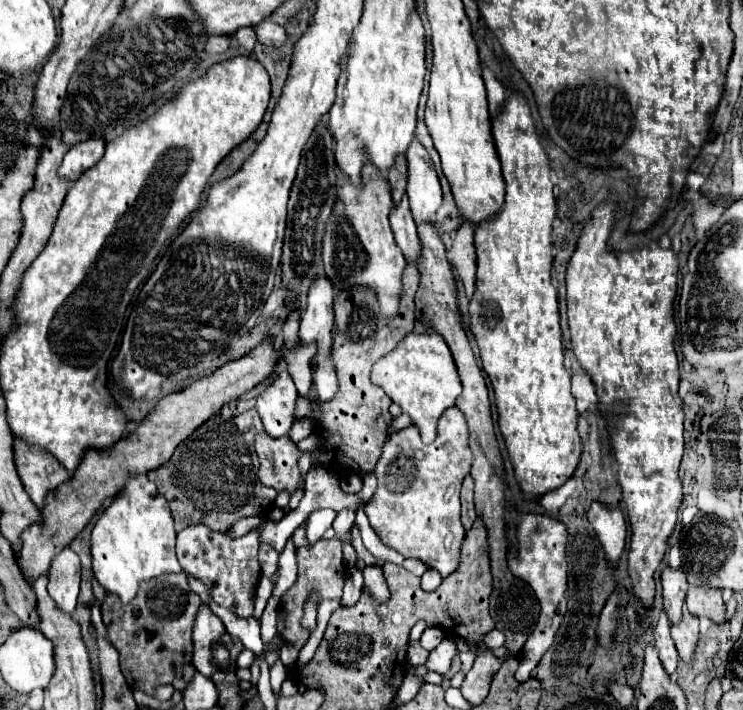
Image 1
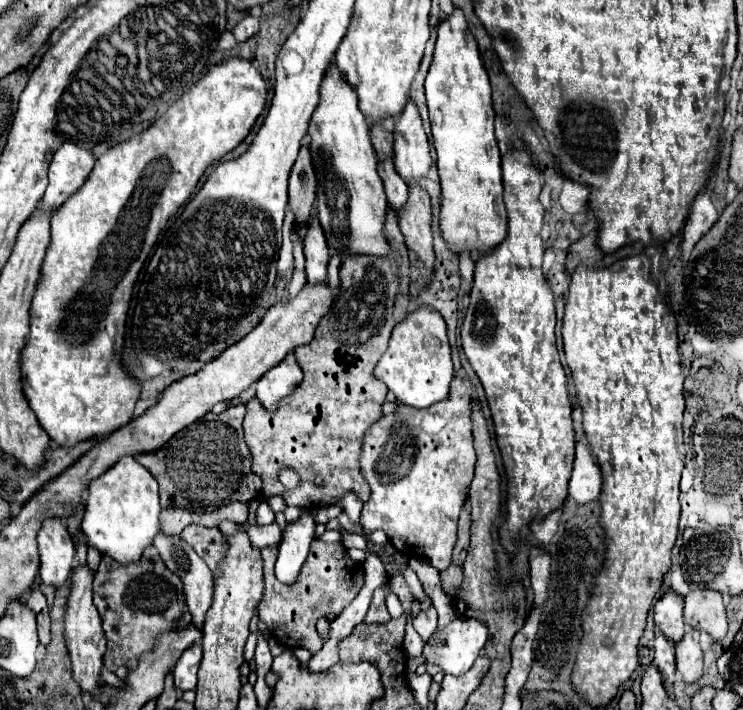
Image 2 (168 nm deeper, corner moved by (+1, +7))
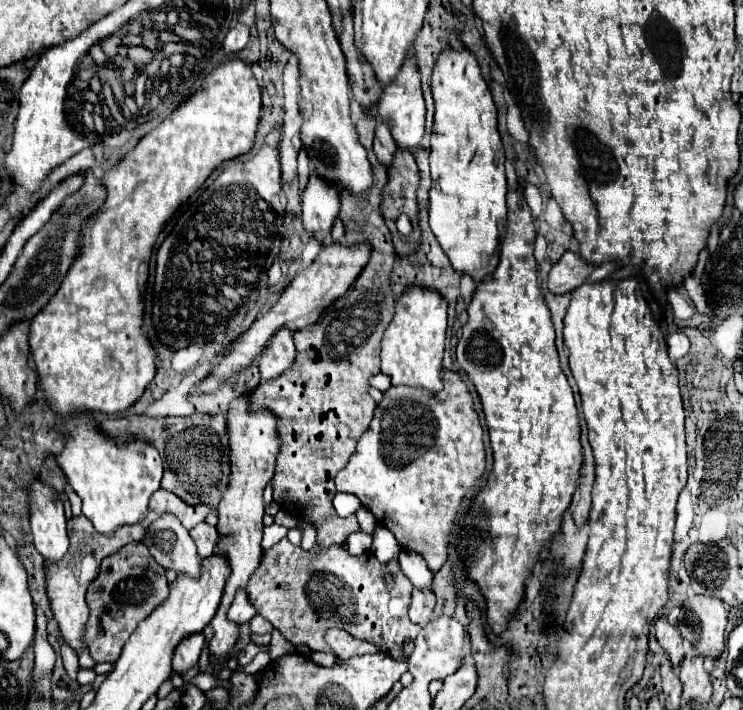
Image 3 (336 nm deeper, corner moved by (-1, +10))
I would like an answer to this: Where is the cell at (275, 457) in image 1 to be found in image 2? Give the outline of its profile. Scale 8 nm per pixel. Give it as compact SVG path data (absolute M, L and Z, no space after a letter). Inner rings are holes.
M388 208L386 216L386 236L392 244L392 256L346 256L342 260L340 294L334 298L330 312L320 320L314 340L294 352L304 372L304 380L296 392L292 392L272 416L264 412L256 398L246 404L244 436L252 454L252 472L262 476L262 494L280 494L288 506L328 506L346 490L358 492L362 502L370 496L368 482L360 472L360 454L364 434L384 416L382 404L388 392L388 388L372 376L372 370L388 348L390 332L406 318L410 298L408 248L392 208ZM284 466L300 474L302 484L296 490L286 490L280 484L278 472ZM316 474L324 478L324 492L312 484Z

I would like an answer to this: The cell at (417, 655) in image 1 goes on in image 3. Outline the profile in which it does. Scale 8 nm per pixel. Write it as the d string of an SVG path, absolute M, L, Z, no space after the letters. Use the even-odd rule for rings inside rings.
M360 509L360 511L356 511L356 517L358 517L358 523L360 523L360 529L364 531L364 533L372 533L374 531L374 527L376 527L376 519L374 519L374 515L368 511L368 509Z

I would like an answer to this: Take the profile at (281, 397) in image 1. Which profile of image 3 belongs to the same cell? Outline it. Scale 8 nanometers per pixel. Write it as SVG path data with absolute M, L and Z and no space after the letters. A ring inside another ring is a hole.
M288 327L278 329L278 333L274 333L270 337L270 341L266 343L262 355L260 355L260 375L262 381L270 381L280 377L286 369L290 369L290 365L294 363L296 357L296 349L292 343L292 331Z

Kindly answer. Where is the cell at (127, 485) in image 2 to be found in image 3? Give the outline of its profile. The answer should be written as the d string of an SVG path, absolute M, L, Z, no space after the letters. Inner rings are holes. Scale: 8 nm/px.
M88 413L70 415L68 419L64 419L64 423L60 427L60 433L64 435L64 447L56 455L56 465L62 469L64 477L70 483L70 487L82 499L82 503L84 503L82 513L88 517L88 521L94 525L94 529L98 533L112 535L114 529L118 529L120 525L132 525L148 513L148 499L154 491L160 489L162 457L160 457L158 449L154 449L154 445L148 445L148 443L142 443L142 441L132 441L132 443L118 445L108 435L102 435L102 429L98 425L100 423Z

